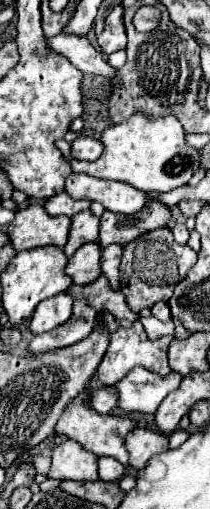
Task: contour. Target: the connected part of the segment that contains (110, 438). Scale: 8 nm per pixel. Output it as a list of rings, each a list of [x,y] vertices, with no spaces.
[[[83,389],[69,405],[67,411],[63,411],[63,415],[59,417],[57,425],[55,425],[55,435],[61,439],[75,439],[83,449],[91,451],[93,455],[101,457],[101,455],[109,455],[115,457],[119,463],[123,463],[125,467],[129,467],[127,459],[127,451],[125,451],[125,435],[135,429],[135,423],[129,417],[123,415],[103,415],[97,413],[91,405],[89,405],[89,397],[91,397],[91,389]]]

